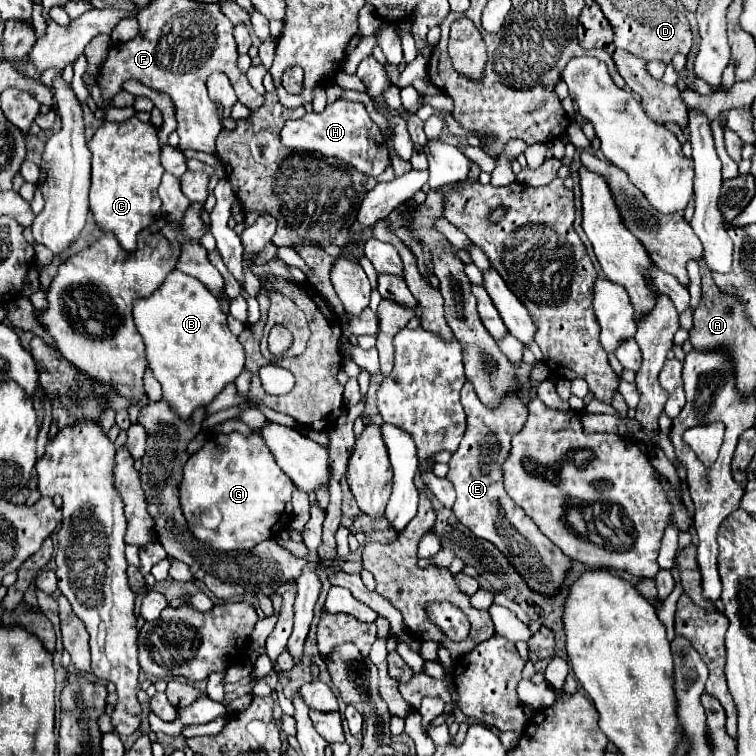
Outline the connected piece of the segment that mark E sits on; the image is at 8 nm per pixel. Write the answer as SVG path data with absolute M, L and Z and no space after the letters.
M468 382L462 388L462 406L468 416L468 426L458 450L448 462L450 472L446 476L456 490L456 502L452 510L456 518L478 538L484 538L502 550L502 554L514 564L520 576L526 578L530 588L550 596L562 584L564 574L570 568L570 558L566 558L562 550L558 550L558 546L554 546L526 516L526 512L512 502L502 480L502 464L510 456L512 448L510 440L524 426L528 408L522 402L518 390L508 392L508 396L504 396L498 406L490 408L480 402Z

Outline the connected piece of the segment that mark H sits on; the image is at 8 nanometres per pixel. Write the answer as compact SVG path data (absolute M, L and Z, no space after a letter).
M336 100L326 106L324 112L310 112L300 120L290 120L282 128L282 144L296 150L314 150L326 156L336 156L348 164L352 164L358 172L378 178L390 166L388 148L378 126L370 120L362 102Z

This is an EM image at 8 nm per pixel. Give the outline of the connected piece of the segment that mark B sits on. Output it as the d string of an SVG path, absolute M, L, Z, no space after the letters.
M174 270L164 284L150 296L134 300L134 322L142 334L146 346L146 362L154 378L160 382L164 400L176 410L180 418L188 418L194 408L210 404L228 382L234 382L236 376L244 370L244 350L238 338L228 330L226 316L220 310L218 300L208 292L208 288L180 270Z

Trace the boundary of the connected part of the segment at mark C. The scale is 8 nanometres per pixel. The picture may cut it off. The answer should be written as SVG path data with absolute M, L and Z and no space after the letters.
M136 116L124 122L104 122L88 142L92 152L90 210L98 226L114 232L124 250L136 248L136 236L160 214L158 184L164 174L156 130Z

